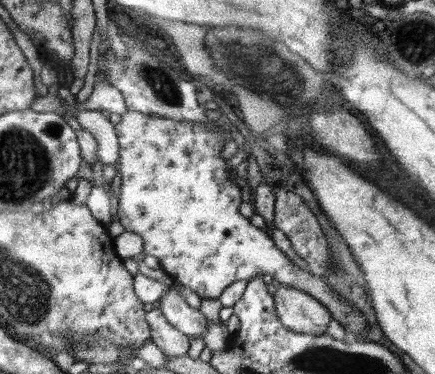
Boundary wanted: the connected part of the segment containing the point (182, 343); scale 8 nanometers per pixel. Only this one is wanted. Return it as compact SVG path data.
M160 308L147 312L145 319L151 327L153 342L163 351L163 354L171 358L187 355L191 344L190 338L169 324Z

